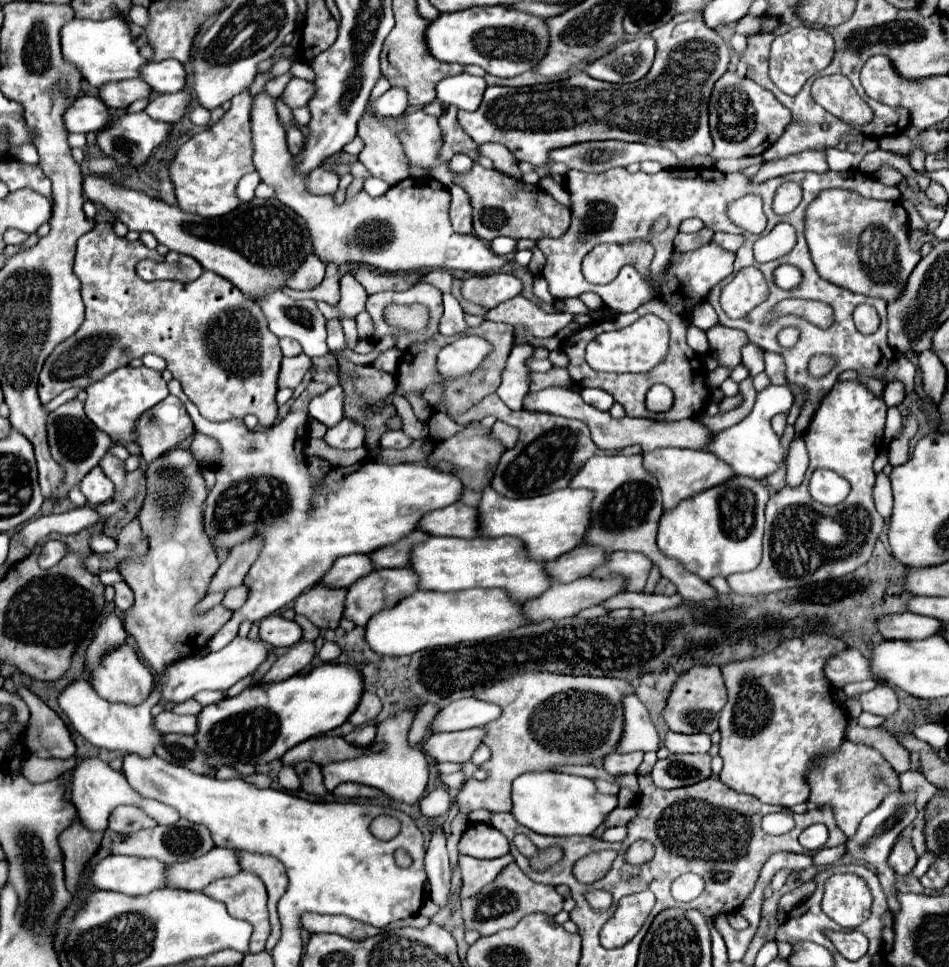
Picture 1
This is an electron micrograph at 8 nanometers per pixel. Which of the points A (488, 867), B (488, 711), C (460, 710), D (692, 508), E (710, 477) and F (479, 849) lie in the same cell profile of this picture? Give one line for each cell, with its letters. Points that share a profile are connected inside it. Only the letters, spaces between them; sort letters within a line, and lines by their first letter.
A
B C
D
E
F

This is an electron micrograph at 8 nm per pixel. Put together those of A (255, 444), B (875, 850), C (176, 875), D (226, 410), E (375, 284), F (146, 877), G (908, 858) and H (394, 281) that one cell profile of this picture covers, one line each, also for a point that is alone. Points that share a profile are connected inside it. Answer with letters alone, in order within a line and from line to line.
A
B
C
D
E H
F
G

